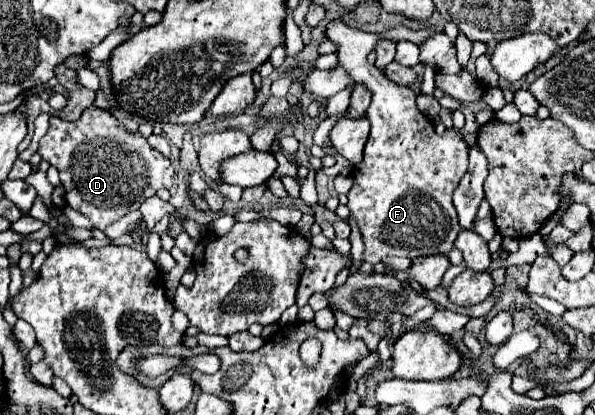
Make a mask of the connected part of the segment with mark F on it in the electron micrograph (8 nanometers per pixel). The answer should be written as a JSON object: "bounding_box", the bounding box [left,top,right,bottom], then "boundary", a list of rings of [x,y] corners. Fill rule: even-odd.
{"bounding_box":[325,21,467,265],"boundary":[[[331,21],[325,37],[339,47],[335,53],[339,67],[345,67],[353,83],[367,87],[373,95],[367,109],[371,123],[369,141],[363,161],[353,171],[355,185],[347,193],[347,207],[359,225],[365,245],[363,259],[377,265],[387,255],[407,259],[447,255],[461,233],[451,195],[467,171],[467,145],[451,129],[439,137],[429,117],[423,117],[417,109],[417,93],[411,87],[389,81],[375,65],[367,63],[367,53],[373,51],[379,39],[377,33],[357,31],[341,21]]]}

